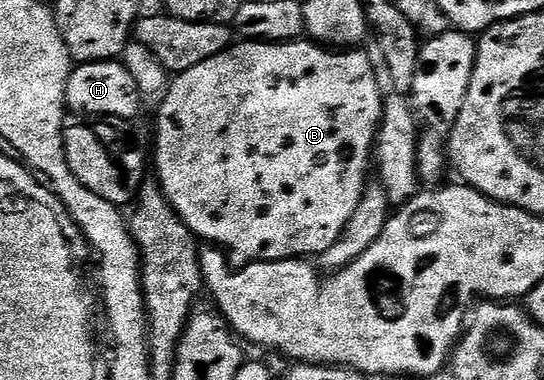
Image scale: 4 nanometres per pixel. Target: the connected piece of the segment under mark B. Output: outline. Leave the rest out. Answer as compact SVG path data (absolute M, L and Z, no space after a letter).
M308 38L290 40L287 44L237 42L215 54L215 58L207 58L207 62L199 62L199 66L191 66L191 70L172 77L167 91L160 97L161 109L157 112L155 180L194 236L228 250L241 262L317 258L322 252L331 250L335 238L343 234L347 222L351 222L351 214L355 214L355 206L359 206L364 196L367 187L365 175L369 168L371 172L371 157L375 152L377 129L381 122L383 91L368 54L361 51L365 50L334 50Z

